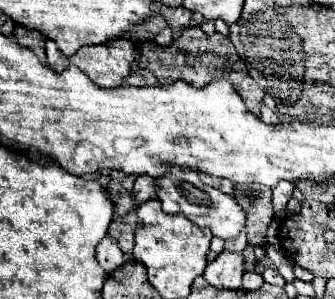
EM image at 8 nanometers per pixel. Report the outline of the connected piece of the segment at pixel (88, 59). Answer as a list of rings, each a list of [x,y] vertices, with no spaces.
[[[119,37],[98,45],[86,45],[82,49],[78,49],[78,53],[74,55],[64,55],[60,53],[60,49],[56,47],[54,41],[46,39],[46,55],[48,55],[48,65],[54,71],[62,71],[68,65],[76,65],[78,69],[82,69],[96,85],[100,87],[120,87],[122,79],[130,73],[130,65],[134,61],[134,43],[126,37]]]

